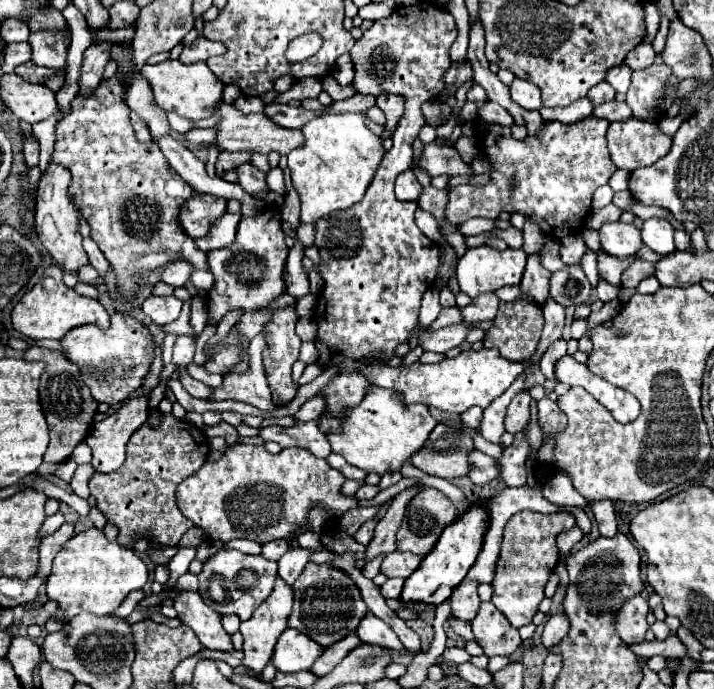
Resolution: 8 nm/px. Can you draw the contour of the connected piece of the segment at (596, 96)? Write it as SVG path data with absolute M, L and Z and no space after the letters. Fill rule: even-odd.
M600 82L600 86L594 86L590 92L588 92L588 100L594 104L594 106L598 106L598 104L602 104L602 102L610 102L612 98L614 98L614 88L608 84L608 82Z

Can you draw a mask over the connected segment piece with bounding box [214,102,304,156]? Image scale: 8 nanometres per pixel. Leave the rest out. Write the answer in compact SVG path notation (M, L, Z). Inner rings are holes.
M220 102L214 110L216 116L220 116L218 132L216 132L216 144L222 150L252 150L252 152L260 152L260 154L268 154L270 150L278 152L278 154L288 154L292 152L296 146L300 146L300 142L304 140L300 130L290 130L290 128L282 128L278 124L274 124L266 114L242 114L236 110L234 104L226 104Z

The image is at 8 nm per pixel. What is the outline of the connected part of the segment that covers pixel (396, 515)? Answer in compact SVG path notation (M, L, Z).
M410 488L410 490L402 490L390 510L386 512L386 516L378 522L376 530L374 530L374 538L370 540L370 544L366 546L366 552L364 552L364 560L370 562L374 560L376 556L386 556L390 554L392 550L396 550L396 532L400 528L400 520L404 516L404 508L406 504L410 502L410 498L416 494L418 490L416 488Z

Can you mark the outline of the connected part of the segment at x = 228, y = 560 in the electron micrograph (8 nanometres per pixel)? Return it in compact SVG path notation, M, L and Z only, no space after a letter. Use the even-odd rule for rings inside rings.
M222 550L222 552L214 554L212 558L208 558L204 562L202 572L198 574L198 580L200 580L198 594L216 612L220 612L220 614L236 614L240 620L248 620L252 616L252 612L256 610L256 606L260 606L260 602L264 602L268 598L268 594L272 592L272 582L274 582L274 576L276 576L276 568L278 568L278 564L266 560L264 556L248 556L248 554L242 554L238 550ZM244 576L248 576L248 580L244 580ZM214 578L222 578L226 582L224 590L228 594L224 594L222 602L216 602L208 594L210 582Z

